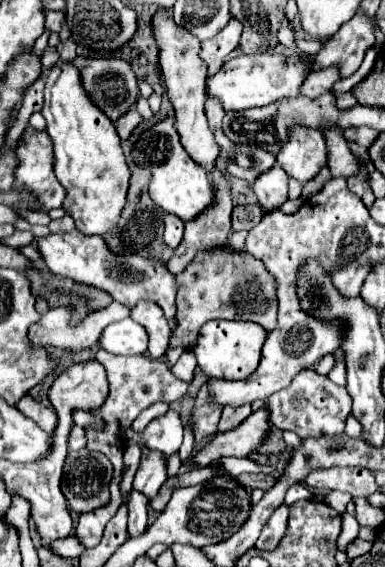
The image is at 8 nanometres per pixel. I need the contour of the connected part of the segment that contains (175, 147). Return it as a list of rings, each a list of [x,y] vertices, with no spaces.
[[[165,117],[163,121],[145,129],[141,133],[139,141],[135,143],[131,157],[133,157],[135,165],[151,171],[149,197],[163,211],[173,213],[183,221],[191,221],[193,217],[197,217],[201,211],[205,211],[213,203],[211,175],[203,167],[193,163],[191,157],[185,153],[183,145],[179,143],[179,135],[175,131],[175,119],[173,117]]]

